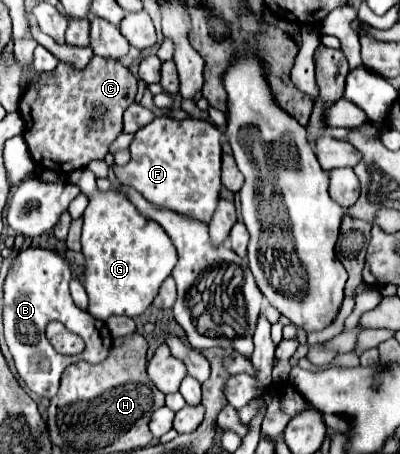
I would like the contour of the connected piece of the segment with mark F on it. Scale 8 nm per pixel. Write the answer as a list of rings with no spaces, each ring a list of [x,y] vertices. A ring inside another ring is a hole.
[[[160,116],[134,134],[130,144],[130,162],[126,166],[114,166],[114,172],[124,186],[138,190],[148,202],[210,222],[212,212],[216,210],[216,200],[220,198],[220,138],[222,130],[206,120],[174,120],[170,116]]]

